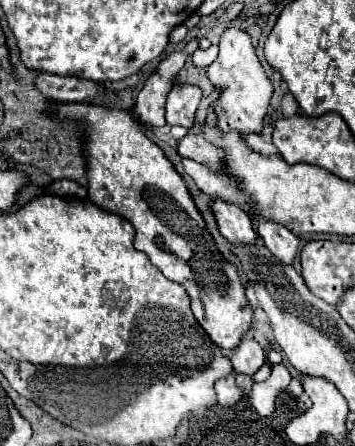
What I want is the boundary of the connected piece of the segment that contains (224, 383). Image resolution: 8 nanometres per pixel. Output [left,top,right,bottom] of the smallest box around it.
[214,376,240,406]

